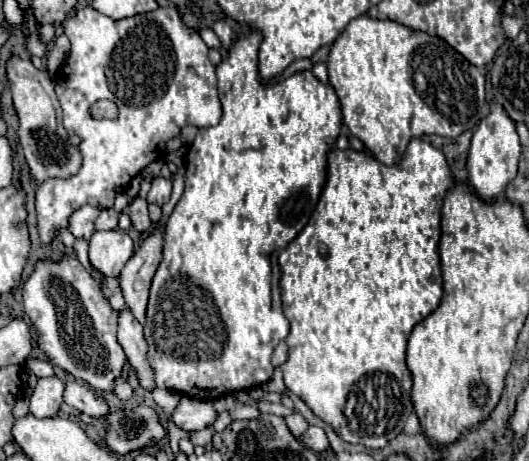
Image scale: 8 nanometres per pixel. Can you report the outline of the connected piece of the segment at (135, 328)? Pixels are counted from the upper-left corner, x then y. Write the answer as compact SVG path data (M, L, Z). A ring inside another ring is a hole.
M124 310L118 316L118 342L126 352L126 358L134 370L134 374L138 376L138 382L144 390L152 392L156 390L154 384L154 372L150 372L150 360L146 360L146 338L142 336L144 328L138 320L134 320L134 316L130 314L130 310Z

